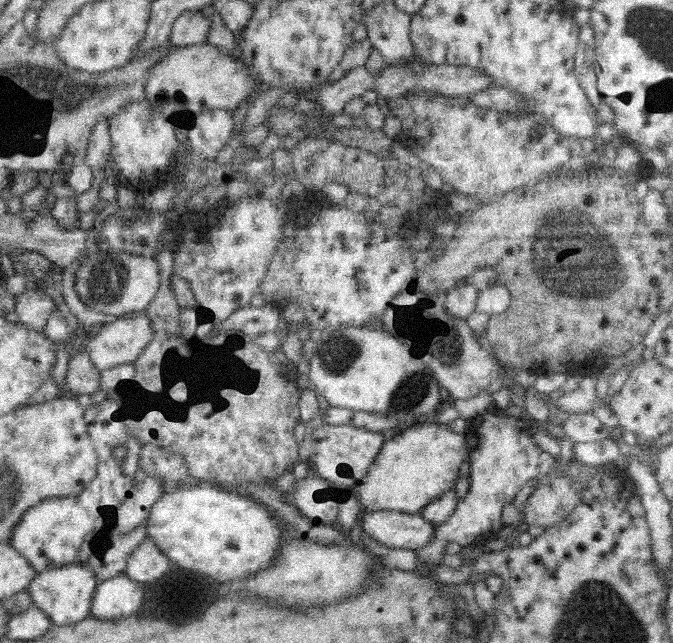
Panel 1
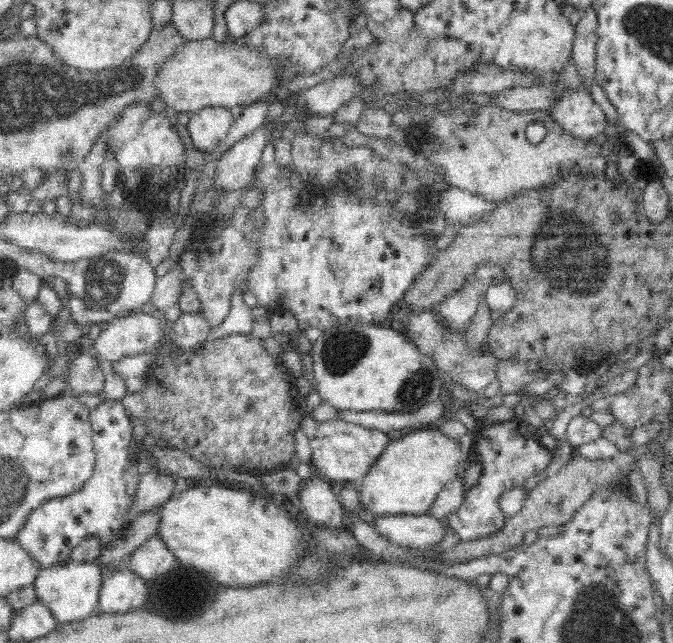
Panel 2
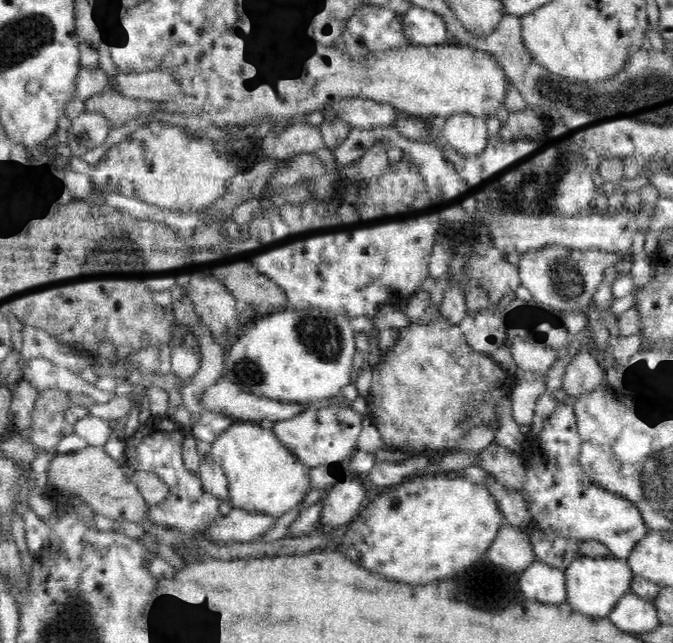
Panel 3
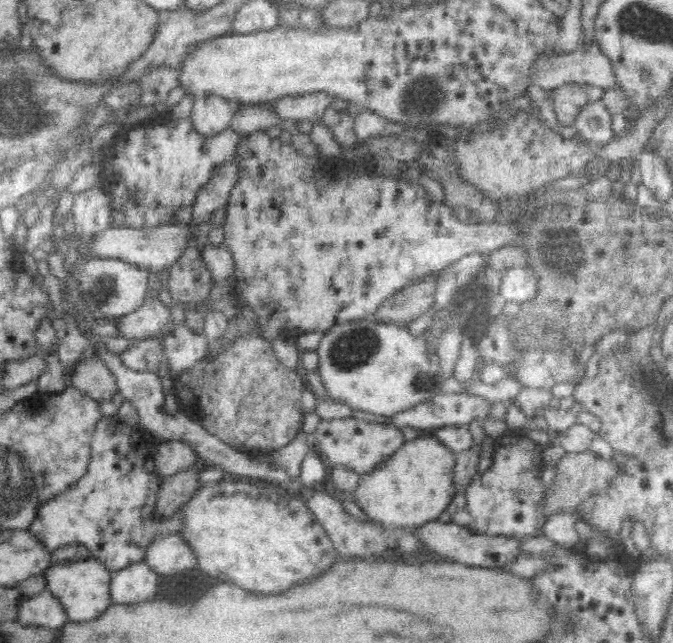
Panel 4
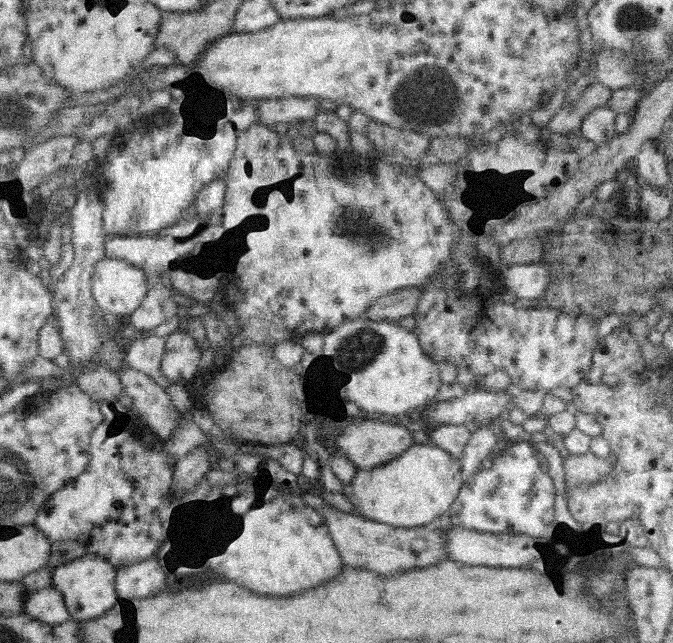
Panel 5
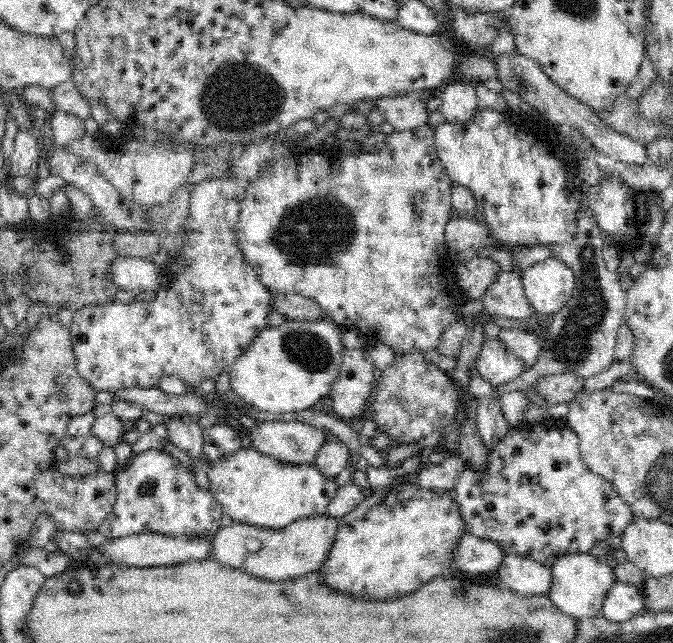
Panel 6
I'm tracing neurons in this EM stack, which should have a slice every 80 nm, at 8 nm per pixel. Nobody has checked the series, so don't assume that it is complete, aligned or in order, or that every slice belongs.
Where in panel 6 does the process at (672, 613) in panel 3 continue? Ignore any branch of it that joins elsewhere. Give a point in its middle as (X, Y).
(663, 594)

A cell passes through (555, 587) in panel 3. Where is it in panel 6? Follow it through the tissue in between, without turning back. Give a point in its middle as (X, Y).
(523, 576)

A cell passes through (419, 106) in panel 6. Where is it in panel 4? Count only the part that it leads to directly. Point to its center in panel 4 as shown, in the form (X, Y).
(311, 107)

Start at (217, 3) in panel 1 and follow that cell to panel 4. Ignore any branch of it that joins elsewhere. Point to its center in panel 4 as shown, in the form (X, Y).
(259, 15)

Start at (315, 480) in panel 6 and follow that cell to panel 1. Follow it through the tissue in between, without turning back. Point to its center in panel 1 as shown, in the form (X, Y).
(415, 466)

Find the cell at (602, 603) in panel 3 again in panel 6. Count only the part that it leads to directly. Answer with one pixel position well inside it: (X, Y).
(578, 583)

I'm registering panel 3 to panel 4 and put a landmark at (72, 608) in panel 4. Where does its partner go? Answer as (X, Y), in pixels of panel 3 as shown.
(599, 604)

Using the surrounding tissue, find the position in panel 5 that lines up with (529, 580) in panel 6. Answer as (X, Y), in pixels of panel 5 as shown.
(143, 580)

